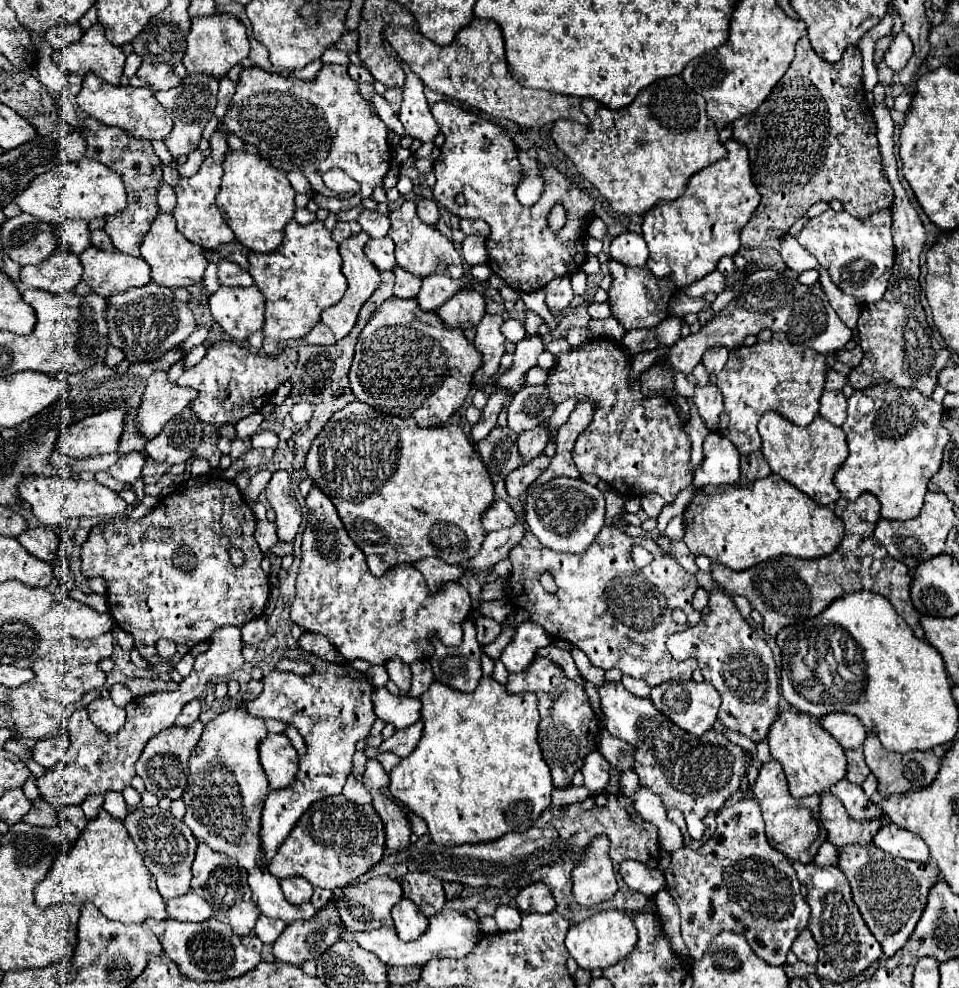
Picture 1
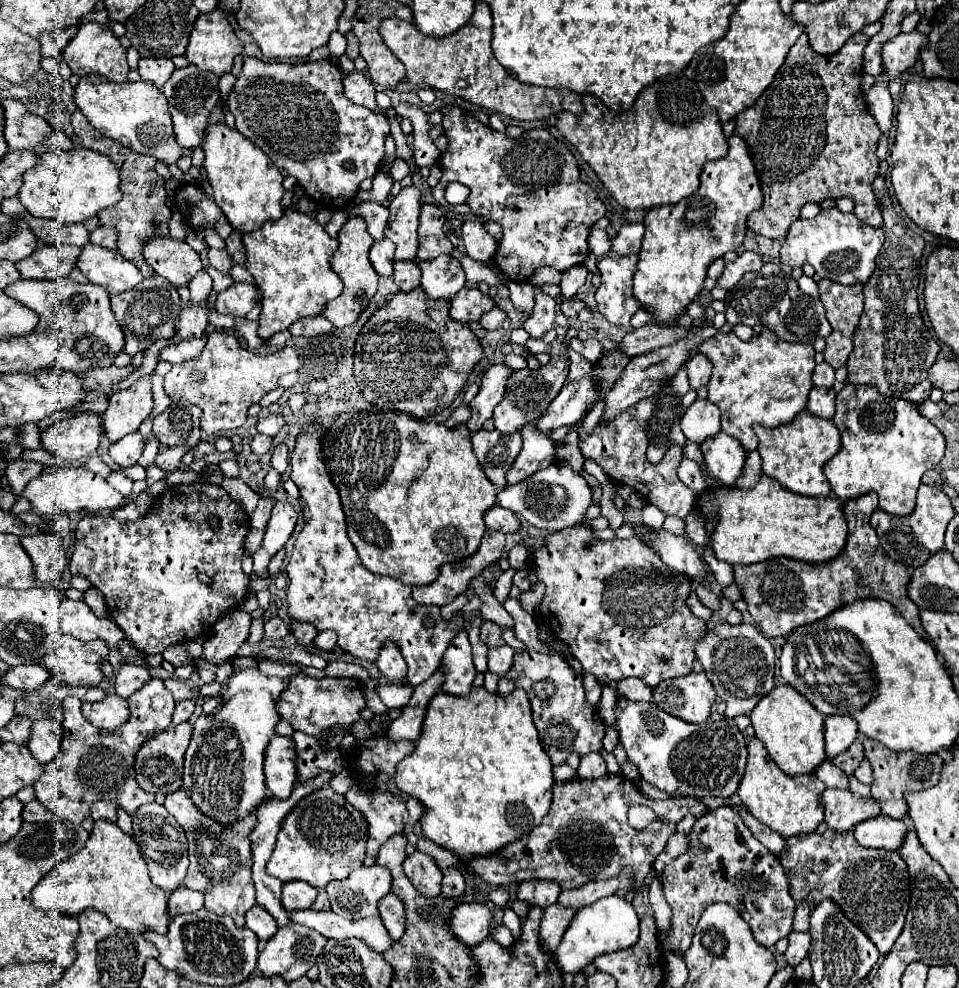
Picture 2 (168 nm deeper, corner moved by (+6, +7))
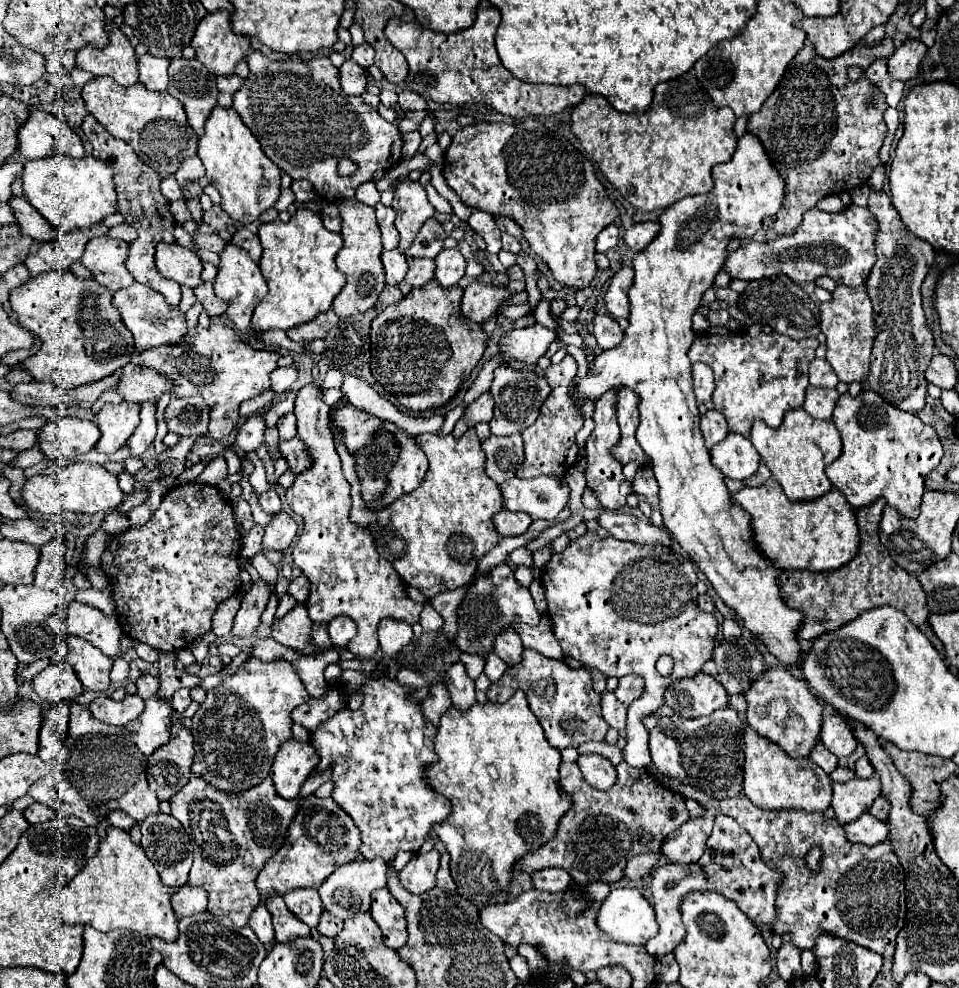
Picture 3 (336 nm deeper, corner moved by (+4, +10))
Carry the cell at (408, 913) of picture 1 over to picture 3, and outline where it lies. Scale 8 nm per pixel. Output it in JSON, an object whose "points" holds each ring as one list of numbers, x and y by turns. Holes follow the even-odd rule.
{"points":[[377,889,371,901,371,915,379,929,383,931,385,945,399,949,407,941,407,921,405,909,399,901,389,893,389,889]]}

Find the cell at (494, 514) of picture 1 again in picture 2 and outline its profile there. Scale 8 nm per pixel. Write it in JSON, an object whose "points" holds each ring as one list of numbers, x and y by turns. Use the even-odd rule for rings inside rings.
{"points":[[493,506,487,514,485,514,485,522,489,530,497,530,503,534,513,534,521,528,517,516,511,510,505,510,501,506]]}

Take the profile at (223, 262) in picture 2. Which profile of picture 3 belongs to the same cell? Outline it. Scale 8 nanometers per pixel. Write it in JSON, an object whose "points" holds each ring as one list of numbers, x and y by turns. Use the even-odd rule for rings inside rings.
{"points":[[193,233,193,239,195,239,197,247,209,249,217,255,221,255,225,251,225,245,227,245,219,235,211,235,211,233]]}

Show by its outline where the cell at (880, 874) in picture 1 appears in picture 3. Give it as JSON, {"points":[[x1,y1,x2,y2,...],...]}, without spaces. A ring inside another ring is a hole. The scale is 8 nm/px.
{"points":[[665,779,665,783,683,797,697,799,701,805,705,805,703,817,689,819,685,825,681,825,681,829,665,839,661,853,667,861,699,861,713,827,713,817,721,811,739,821,759,845,763,861,783,873,775,901,777,921,773,925,773,933,789,933,791,941,799,949,813,949,815,939,821,933,833,933,861,947,873,949,883,957,893,957,895,937,903,927,907,907,905,871,889,843,873,847,851,843,845,835,843,825,839,825,837,819,823,821,823,813,765,813,763,809,751,805,743,793,733,799,719,801,703,791,685,789,685,785,677,785,677,781],[815,847,823,851,819,873,813,873,805,861,807,853]]}

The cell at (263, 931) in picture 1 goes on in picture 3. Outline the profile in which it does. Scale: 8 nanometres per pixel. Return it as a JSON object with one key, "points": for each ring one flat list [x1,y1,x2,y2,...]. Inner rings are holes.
{"points":[[261,903,255,913,249,917,249,927,255,931,255,935,259,937,261,943,271,943,275,939,275,933,273,933,273,925,271,925,271,917,269,917,269,911,265,909,265,905]]}

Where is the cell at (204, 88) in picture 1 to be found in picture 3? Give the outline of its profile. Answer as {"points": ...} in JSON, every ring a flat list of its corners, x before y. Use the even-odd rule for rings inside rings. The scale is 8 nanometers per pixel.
{"points":[[173,59,169,65,167,93,185,107,187,121,197,137,205,133,205,121,217,105,217,81,197,59]]}

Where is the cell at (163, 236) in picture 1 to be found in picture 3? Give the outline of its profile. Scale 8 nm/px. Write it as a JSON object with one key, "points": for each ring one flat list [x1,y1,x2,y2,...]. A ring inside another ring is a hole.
{"points":[[179,243,157,245,155,265,163,277,173,279,179,285,195,289,201,283,201,259]]}

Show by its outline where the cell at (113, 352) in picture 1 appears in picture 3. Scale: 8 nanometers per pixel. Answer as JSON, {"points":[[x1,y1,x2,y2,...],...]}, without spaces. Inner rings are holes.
{"points":[[211,325,209,329,197,327,197,333,185,343,185,345,161,345,157,349,147,349,143,353,133,353,131,363,153,367,159,375,169,377,173,383,173,395,175,397,193,397,199,395,209,405,209,431,205,437,211,439,223,439,233,433,233,429,239,423,239,405,245,399,251,399,259,395,263,389,271,387,271,373,279,367,279,353,277,351,257,351,241,341,241,337,227,325]]}

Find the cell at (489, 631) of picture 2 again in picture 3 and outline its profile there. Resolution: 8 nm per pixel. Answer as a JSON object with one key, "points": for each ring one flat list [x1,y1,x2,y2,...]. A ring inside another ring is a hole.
{"points":[[505,629,503,633,499,633,495,637,495,643,493,643,493,651,509,665,517,665,521,661,521,653,523,653,523,645,521,645,521,639,517,637,517,633,513,629]]}

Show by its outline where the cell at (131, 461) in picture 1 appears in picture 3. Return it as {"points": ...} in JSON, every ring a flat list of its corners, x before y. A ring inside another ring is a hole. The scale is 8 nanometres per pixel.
{"points":[[141,403,139,417,141,417,141,423,127,441,127,449,131,451,131,457,139,457,155,439,155,427,157,427,155,407,151,403]]}

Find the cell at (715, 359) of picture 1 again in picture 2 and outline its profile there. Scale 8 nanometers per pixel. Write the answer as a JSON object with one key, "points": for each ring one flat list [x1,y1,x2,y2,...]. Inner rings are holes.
{"points":[[695,354,693,358,689,358,689,362,687,362,685,366,687,366,689,384,691,384,693,390,699,390,701,386,707,386,707,384,709,384,709,378,711,378,713,368,711,368,707,356]]}

